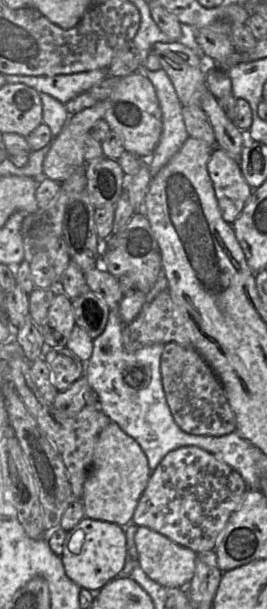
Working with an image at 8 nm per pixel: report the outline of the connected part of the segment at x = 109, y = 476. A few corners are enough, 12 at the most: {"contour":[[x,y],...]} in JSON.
{"contour":[[111,421],[83,485],[85,517],[124,526],[151,471]]}

